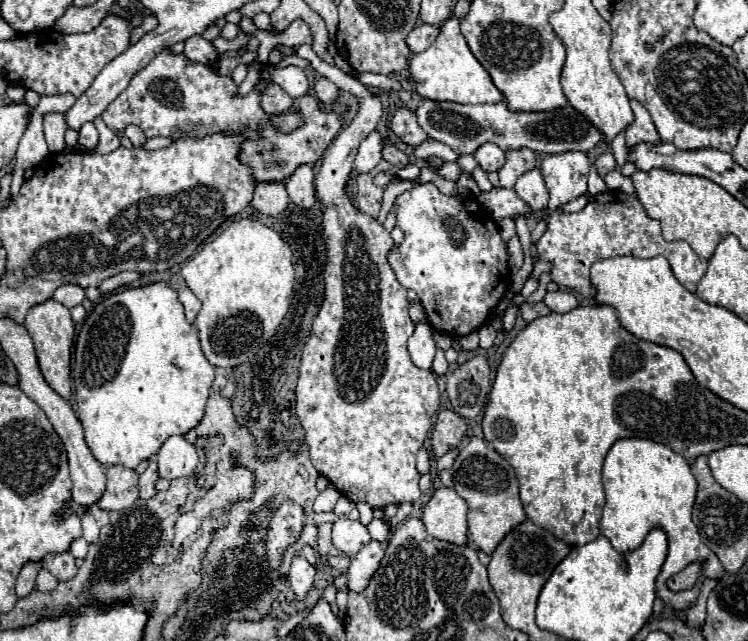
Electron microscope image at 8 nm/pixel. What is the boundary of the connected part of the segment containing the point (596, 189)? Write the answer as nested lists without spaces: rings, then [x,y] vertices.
[[[592,166],[590,176],[588,176],[588,194],[590,194],[590,196],[596,196],[596,194],[606,192],[606,190],[608,190],[608,188],[606,188],[604,180],[598,176],[598,172],[596,172],[596,170],[594,170],[594,166]]]

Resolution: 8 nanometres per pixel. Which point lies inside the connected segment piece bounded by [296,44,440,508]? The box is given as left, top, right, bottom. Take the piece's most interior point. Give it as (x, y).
(366, 409)

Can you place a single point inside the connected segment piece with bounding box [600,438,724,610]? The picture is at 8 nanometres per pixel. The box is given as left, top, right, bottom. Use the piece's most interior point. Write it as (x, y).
(647, 486)

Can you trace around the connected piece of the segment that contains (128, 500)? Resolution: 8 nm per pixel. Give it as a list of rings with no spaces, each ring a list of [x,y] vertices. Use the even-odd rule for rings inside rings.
[[[108,466],[106,468],[106,490],[96,502],[102,510],[124,510],[130,508],[138,500],[136,480],[138,474],[126,466]]]

